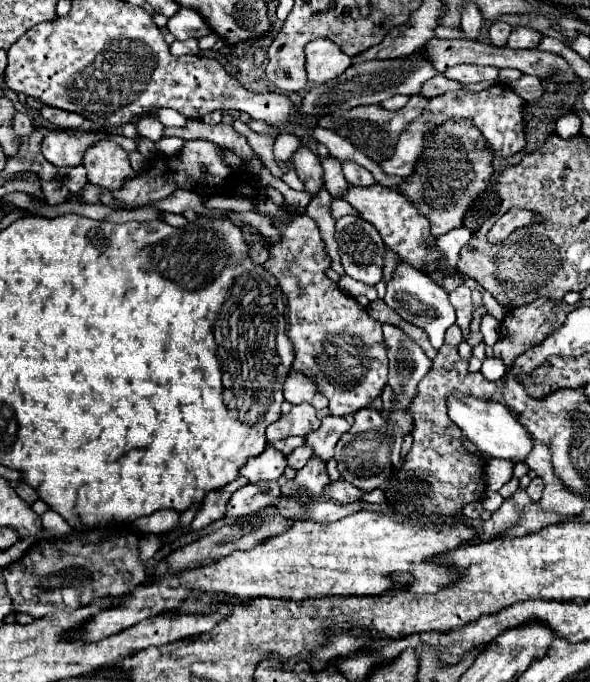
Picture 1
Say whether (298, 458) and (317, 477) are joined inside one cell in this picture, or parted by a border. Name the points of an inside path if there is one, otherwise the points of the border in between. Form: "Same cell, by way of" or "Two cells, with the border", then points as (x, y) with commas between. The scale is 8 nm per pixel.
Two cells, with the border (297, 470), (302, 469), (311, 460), (311, 457), (314, 454)

